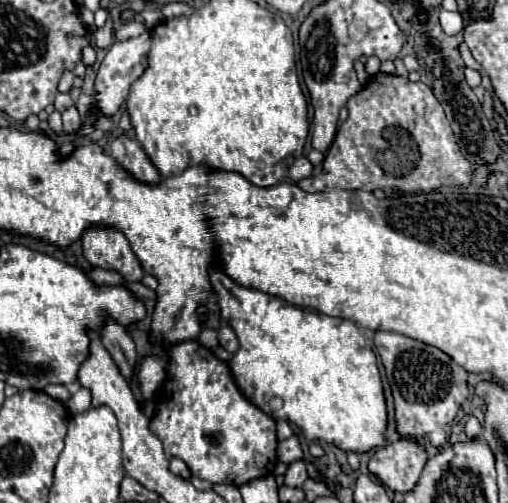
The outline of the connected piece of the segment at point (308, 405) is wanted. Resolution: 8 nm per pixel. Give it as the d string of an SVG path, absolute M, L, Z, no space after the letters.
M218 265L212 267L210 281L222 317L230 323L240 341L240 349L230 361L230 370L244 397L248 397L272 419L284 419L296 425L308 441L326 441L342 451L352 453L366 453L384 445L388 411L376 355L364 343L364 335L354 321L314 313L312 309L290 305L280 297L262 293L258 289L240 287L226 273L222 273Z

